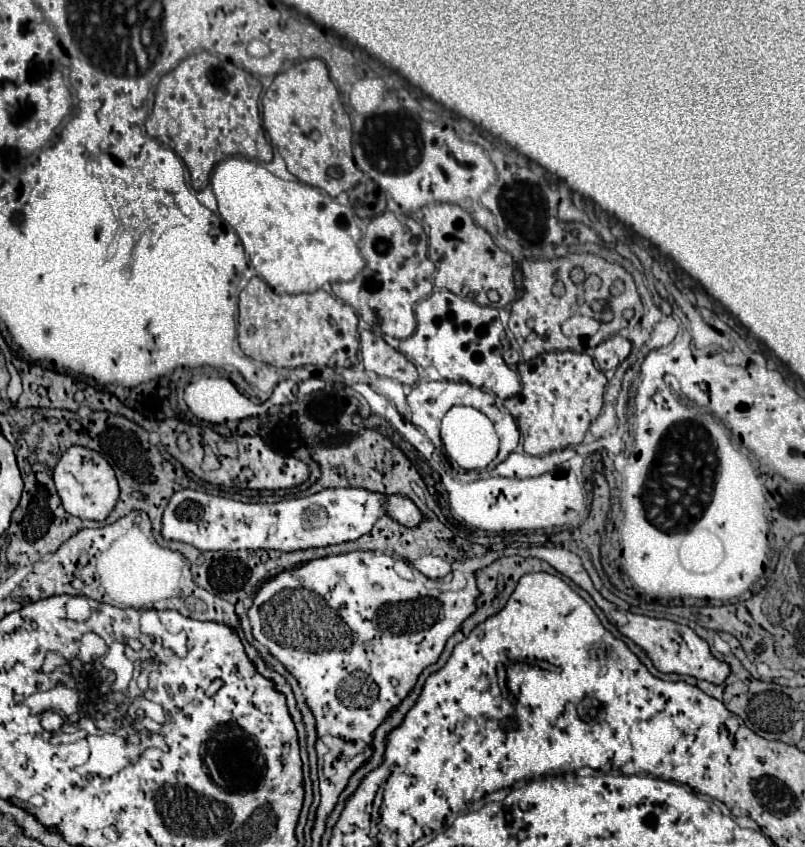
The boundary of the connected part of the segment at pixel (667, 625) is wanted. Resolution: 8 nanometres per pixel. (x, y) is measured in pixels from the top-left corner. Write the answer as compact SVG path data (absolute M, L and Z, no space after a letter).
M635 616L635 620L631 620L625 626L625 632L627 632L625 634L627 638L631 638L639 648L645 650L645 654L649 654L649 658L653 660L653 664L659 672L695 676L699 680L707 680L707 682L713 682L713 684L721 684L729 674L729 666L725 662L715 660L711 656L709 644L705 640L697 638L697 634L689 626L675 624L671 620Z

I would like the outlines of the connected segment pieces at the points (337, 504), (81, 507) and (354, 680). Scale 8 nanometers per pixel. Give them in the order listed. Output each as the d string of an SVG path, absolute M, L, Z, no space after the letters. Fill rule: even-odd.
M329 488L317 494L300 498L284 499L275 503L250 503L237 501L221 496L211 496L197 490L179 490L171 496L165 514L163 514L163 536L165 540L179 540L191 544L199 550L279 550L279 552L295 552L309 548L325 548L343 542L353 542L367 534L375 520L381 514L389 515L403 526L417 526L421 522L421 512L417 506L405 496L381 496L361 488Z
M71 446L59 458L53 470L53 478L55 478L55 486L63 502L63 508L77 518L103 522L114 509L119 498L120 490L113 468L99 452L85 446Z
M501 550L489 552L481 558L469 558L467 570L465 566L459 568L467 578L467 586L463 590L449 592L415 586L415 582L403 580L393 570L395 556L375 556L369 552L349 552L313 560L285 570L277 574L269 584L261 586L261 592L257 592L253 606L249 608L253 636L263 646L267 646L269 652L281 660L285 668L299 680L307 704L317 720L319 740L315 748L321 768L325 754L329 752L329 746L323 742L325 736L339 738L347 744L353 744L357 740L365 744L373 742L373 732L387 720L391 710L411 694L421 672L439 660L447 638L453 636L461 622L477 610L475 600L479 598L479 588L475 572L489 566L501 556L509 556L507 552L509 550ZM373 616L381 620L381 628L373 628L377 620L365 620Z

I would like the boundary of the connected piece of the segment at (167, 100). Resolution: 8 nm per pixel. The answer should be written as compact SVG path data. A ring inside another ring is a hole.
M199 52L161 78L155 92L155 106L145 128L151 138L167 144L181 156L189 170L191 186L203 190L209 184L213 168L227 156L247 156L255 162L271 162L273 148L261 126L259 96L261 82L257 78L223 58Z

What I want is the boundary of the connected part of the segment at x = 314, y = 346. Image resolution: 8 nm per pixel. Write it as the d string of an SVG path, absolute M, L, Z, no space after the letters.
M251 278L245 290L239 296L239 346L245 352L245 356L265 362L275 368L297 368L305 364L313 366L343 366L351 368L357 364L357 314L353 308L343 304L341 298L335 296L335 284L351 284L351 282L333 282L329 296L325 290L317 290L311 294L293 294L293 296L279 296L275 294L261 278Z

